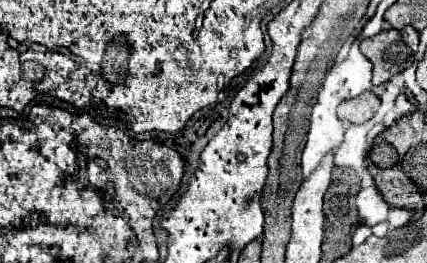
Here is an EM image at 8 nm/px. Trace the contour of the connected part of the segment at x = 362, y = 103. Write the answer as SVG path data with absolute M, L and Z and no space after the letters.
M366 90L358 98L344 100L338 106L338 118L348 120L352 124L362 124L370 120L378 108L380 108L380 98L372 90Z

